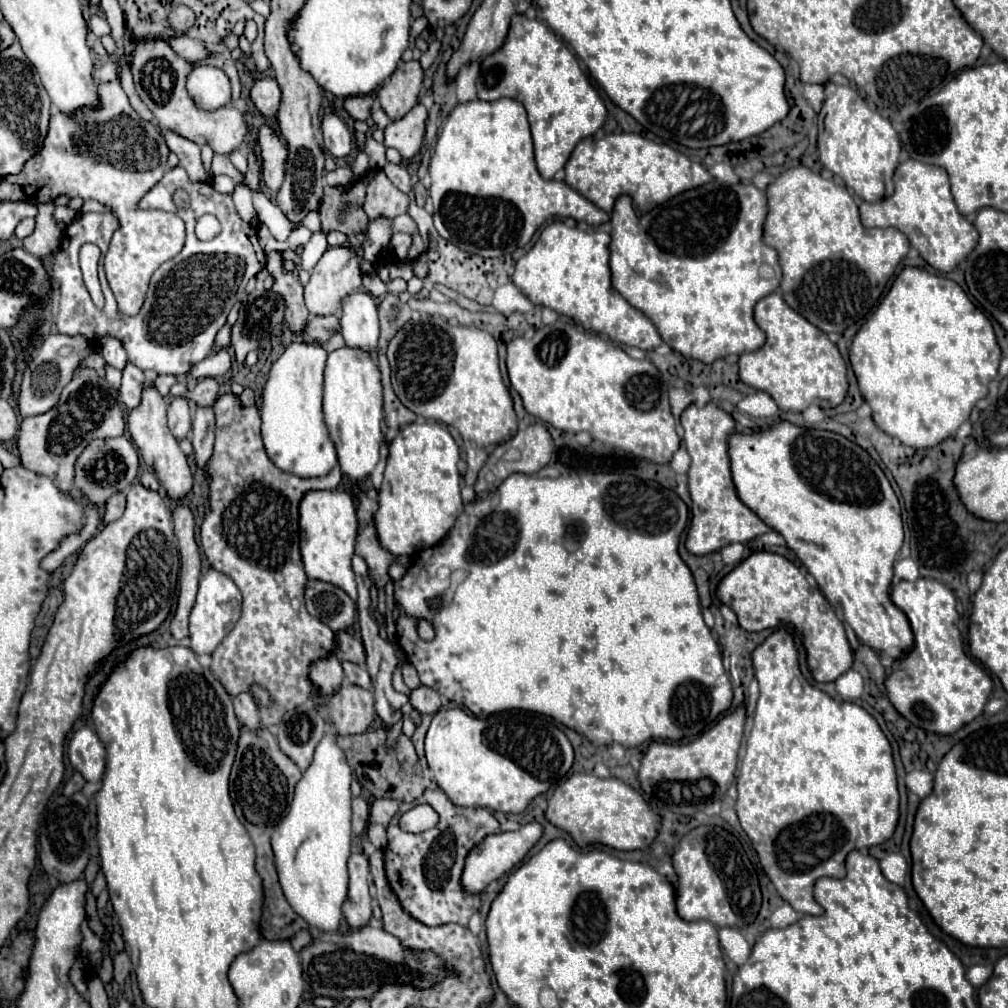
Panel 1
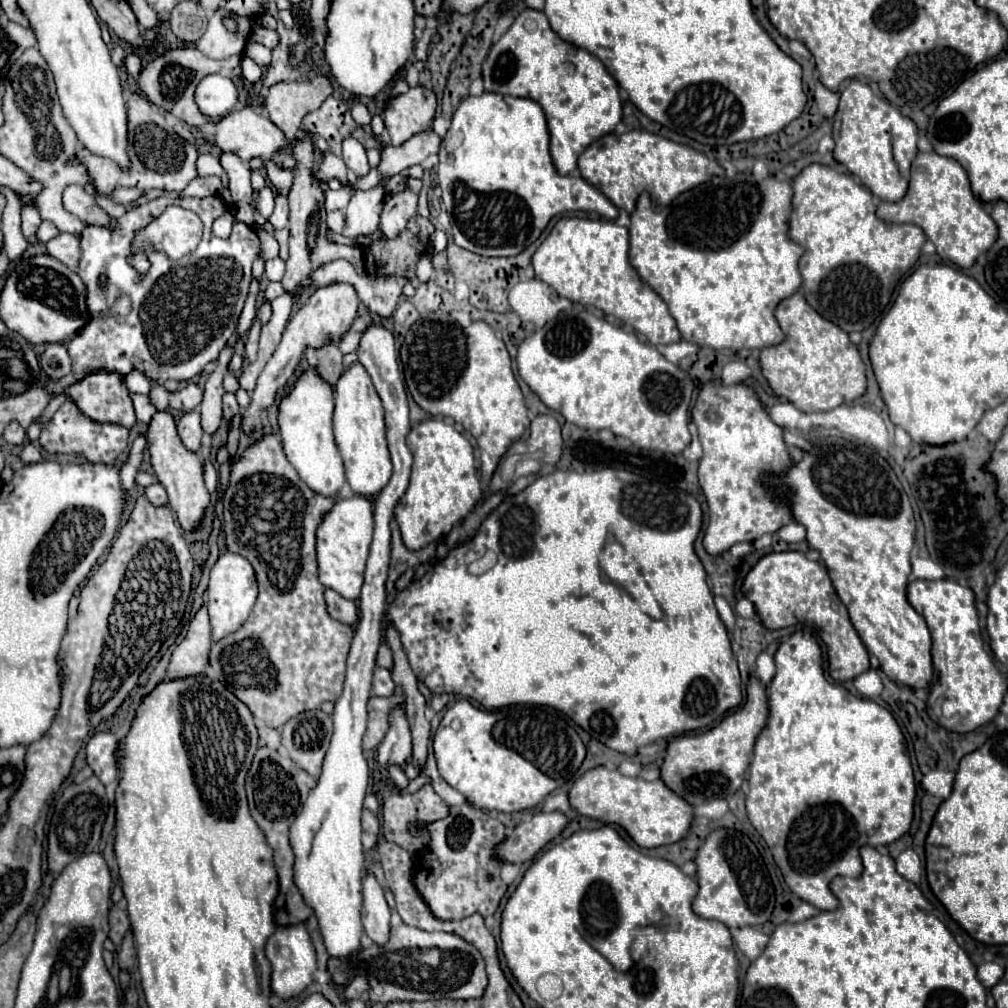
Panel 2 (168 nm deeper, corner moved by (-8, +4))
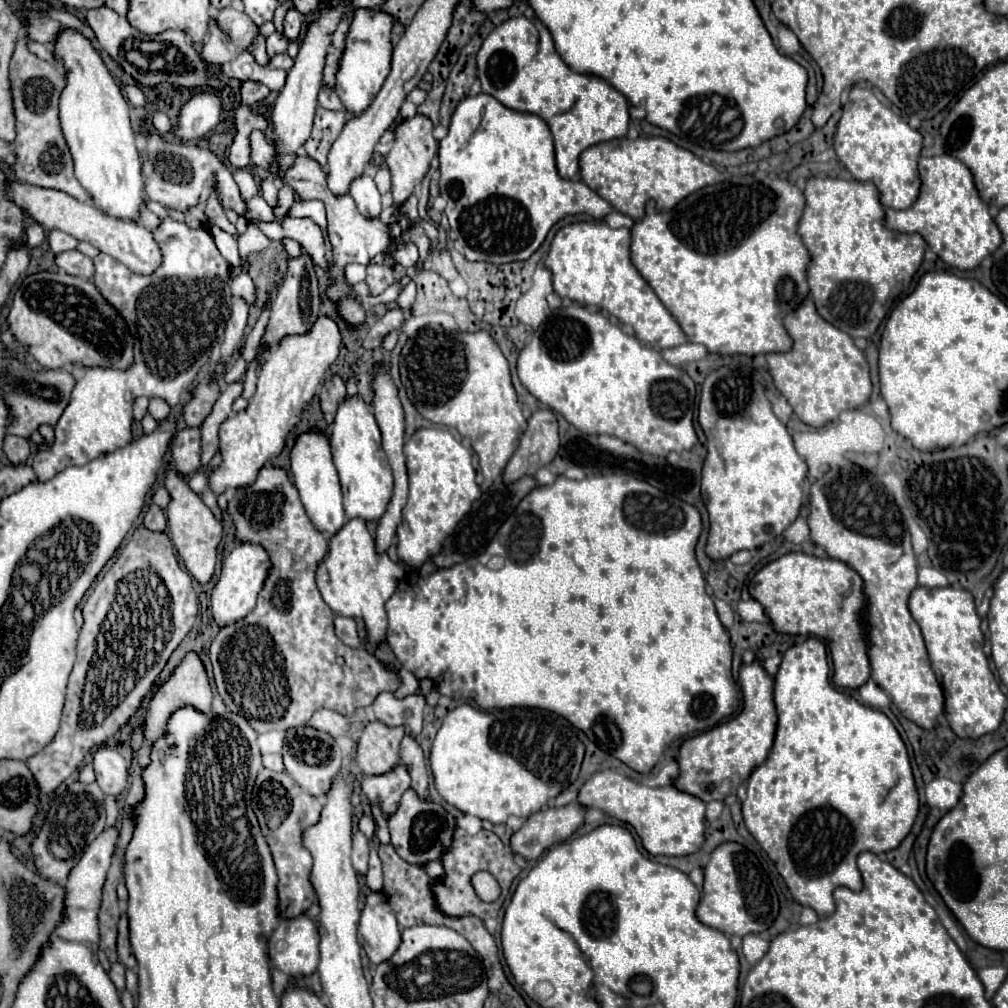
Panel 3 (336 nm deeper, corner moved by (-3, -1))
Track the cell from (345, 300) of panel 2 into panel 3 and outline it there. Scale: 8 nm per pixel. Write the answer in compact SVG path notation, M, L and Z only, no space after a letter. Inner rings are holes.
M320 316L316 320L316 324L312 326L312 332L308 332L308 336L286 336L280 342L280 348L274 348L266 356L266 360L260 368L260 376L258 376L258 390L256 390L254 398L250 400L248 408L238 414L228 416L220 426L218 436L220 436L222 462L218 468L208 470L208 488L216 496L220 496L226 488L248 488L256 480L258 472L264 466L268 466L272 462L272 458L276 458L284 450L288 434L300 424L302 412L312 402L314 394L318 392L320 384L326 378L328 368L332 366L332 362L338 358L338 348L340 348L340 330L338 330L336 322L326 316Z

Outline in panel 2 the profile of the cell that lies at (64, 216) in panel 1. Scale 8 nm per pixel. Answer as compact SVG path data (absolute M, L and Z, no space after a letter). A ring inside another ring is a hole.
M35 201L31 203L23 203L21 205L21 231L25 237L35 235L37 227L41 223L41 215L39 215L39 207Z

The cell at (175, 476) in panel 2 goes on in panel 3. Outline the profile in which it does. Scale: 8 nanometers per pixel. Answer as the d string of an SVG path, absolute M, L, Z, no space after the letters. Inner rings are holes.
M176 472L166 474L164 486L172 496L166 514L168 514L168 530L172 534L172 542L178 550L178 556L182 558L192 578L198 580L198 584L208 584L216 570L218 546L222 540L222 524L212 516L212 512L208 512L208 506L188 488L188 482L182 480Z

